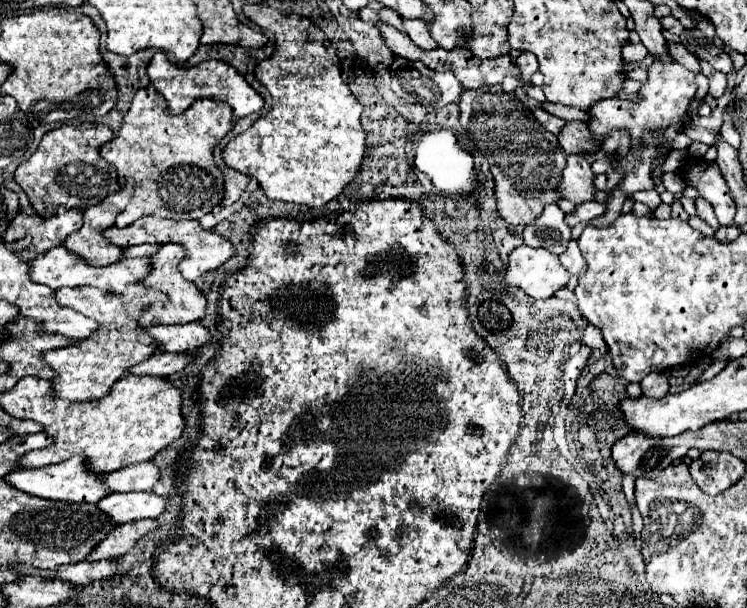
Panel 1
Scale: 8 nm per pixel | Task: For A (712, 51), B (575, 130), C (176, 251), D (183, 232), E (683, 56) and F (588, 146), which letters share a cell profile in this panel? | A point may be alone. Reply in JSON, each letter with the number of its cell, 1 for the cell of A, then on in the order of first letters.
{"A":1,"B":2,"C":3,"D":4,"E":5,"F":2}

